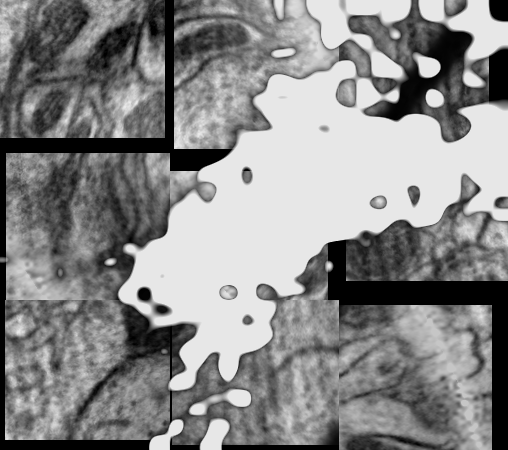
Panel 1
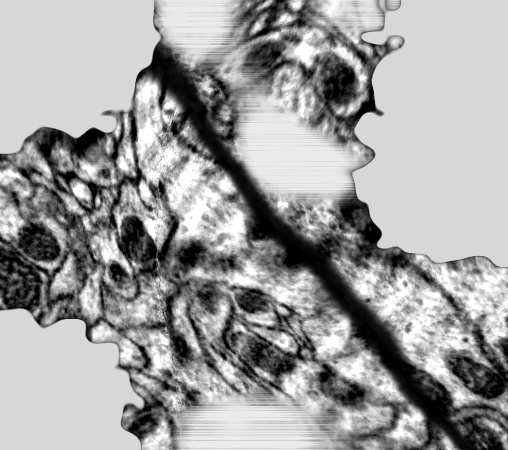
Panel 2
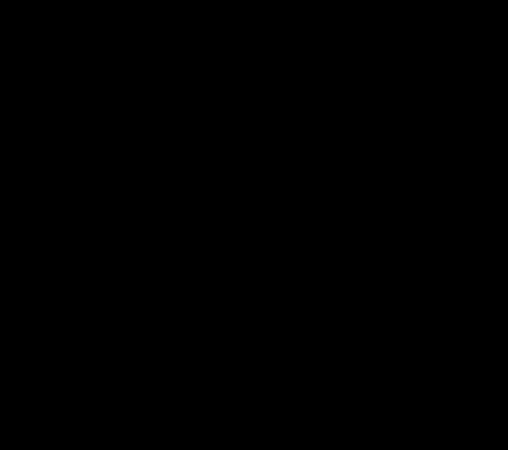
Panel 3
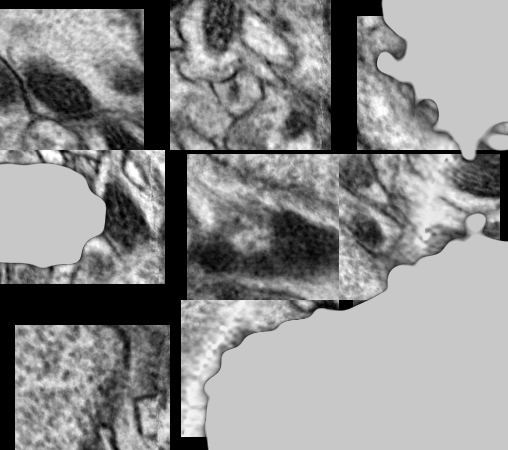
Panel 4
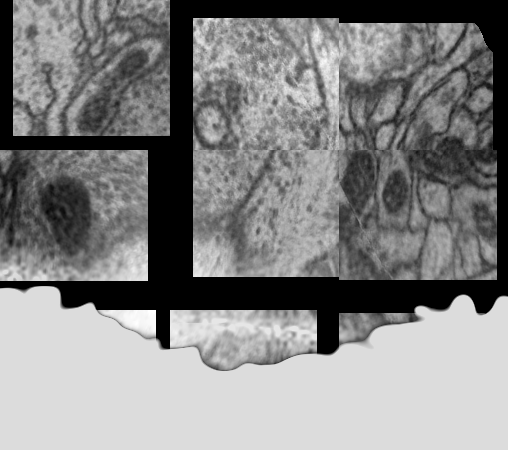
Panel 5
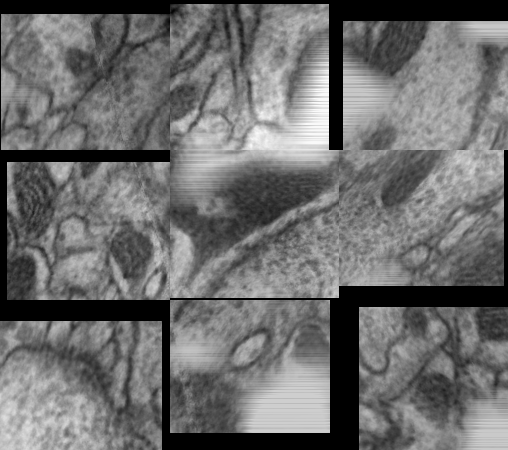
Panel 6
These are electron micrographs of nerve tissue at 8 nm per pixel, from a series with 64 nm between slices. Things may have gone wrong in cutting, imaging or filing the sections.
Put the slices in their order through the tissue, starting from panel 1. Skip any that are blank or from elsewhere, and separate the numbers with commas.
1, 5, 2, 4, 6

